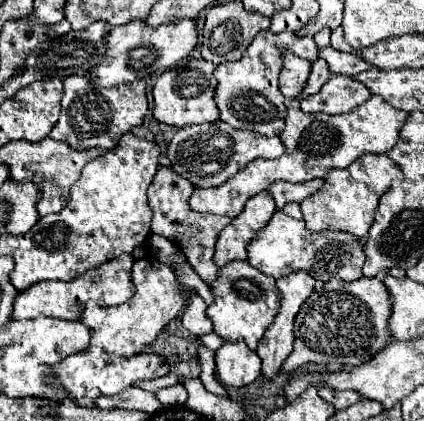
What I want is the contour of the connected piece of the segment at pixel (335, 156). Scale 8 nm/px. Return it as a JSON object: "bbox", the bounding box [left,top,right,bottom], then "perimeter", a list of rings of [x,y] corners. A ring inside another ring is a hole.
{"bbox":[190,96,408,218],"perimeter":[[[372,96],[368,102],[346,114],[324,114],[324,112],[302,112],[298,106],[288,108],[286,126],[280,140],[286,144],[286,152],[278,160],[252,160],[240,174],[234,174],[224,186],[200,190],[196,188],[190,206],[196,212],[210,212],[234,218],[244,208],[246,200],[268,188],[274,180],[304,182],[324,178],[332,168],[346,168],[362,154],[386,154],[398,142],[400,128],[406,124],[408,114],[388,106],[380,96]]]}

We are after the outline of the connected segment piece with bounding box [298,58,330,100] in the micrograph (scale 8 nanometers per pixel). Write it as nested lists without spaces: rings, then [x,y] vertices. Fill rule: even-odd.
[[[318,58],[318,60],[312,64],[312,74],[310,74],[310,78],[308,78],[308,86],[304,88],[304,94],[302,94],[298,100],[306,98],[306,96],[310,96],[310,94],[316,94],[316,92],[328,82],[328,78],[330,78],[328,62],[326,62],[324,58]]]

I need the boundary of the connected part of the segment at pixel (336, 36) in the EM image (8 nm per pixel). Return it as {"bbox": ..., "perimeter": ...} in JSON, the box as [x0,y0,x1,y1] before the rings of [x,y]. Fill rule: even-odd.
{"bbox":[330,26,352,52],"perimeter":[[[340,26],[340,28],[336,28],[336,30],[332,30],[332,40],[330,40],[330,44],[332,44],[332,48],[336,48],[336,50],[342,50],[342,52],[352,52],[352,48],[344,42],[344,32],[342,32],[342,26]]]}

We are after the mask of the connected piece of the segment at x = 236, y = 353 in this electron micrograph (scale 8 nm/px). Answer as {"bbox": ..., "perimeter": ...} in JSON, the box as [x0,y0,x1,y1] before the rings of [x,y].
{"bbox":[216,342,260,386],"perimeter":[[[226,342],[216,352],[216,372],[224,386],[248,386],[260,376],[260,358],[244,342]]]}

